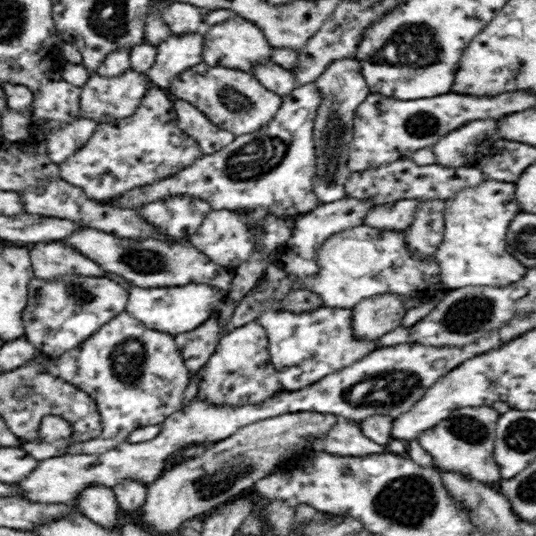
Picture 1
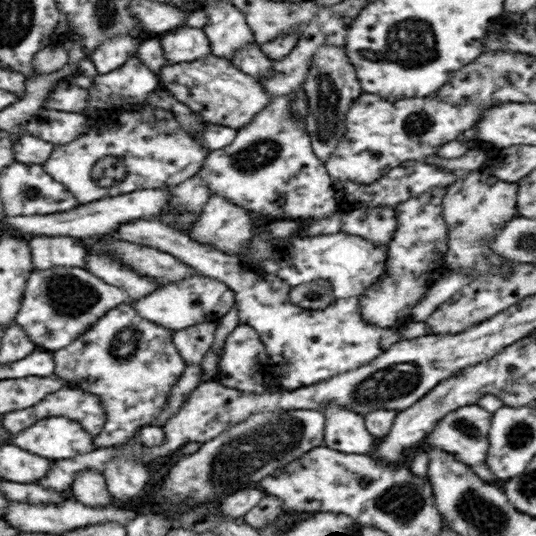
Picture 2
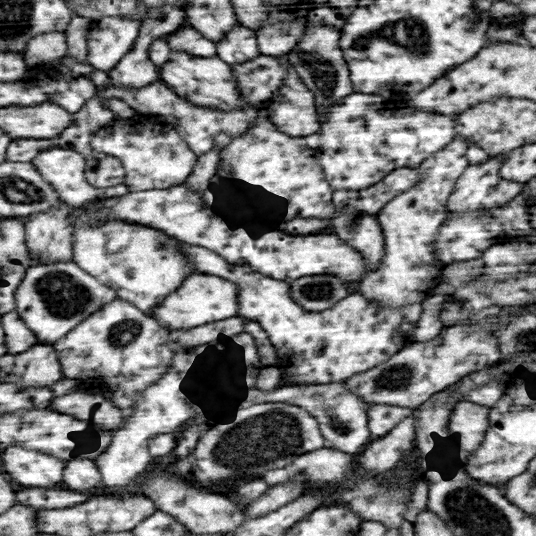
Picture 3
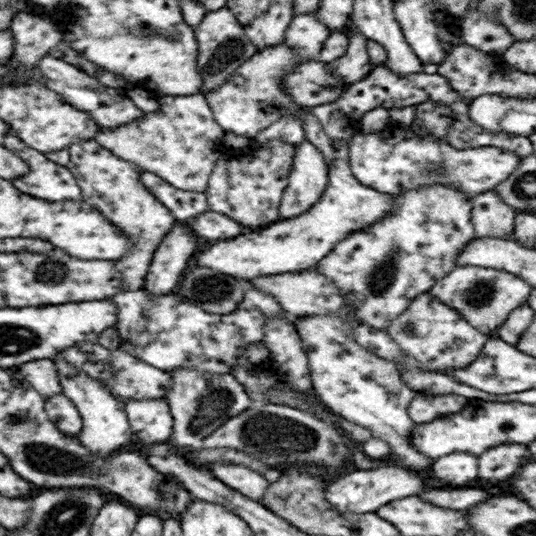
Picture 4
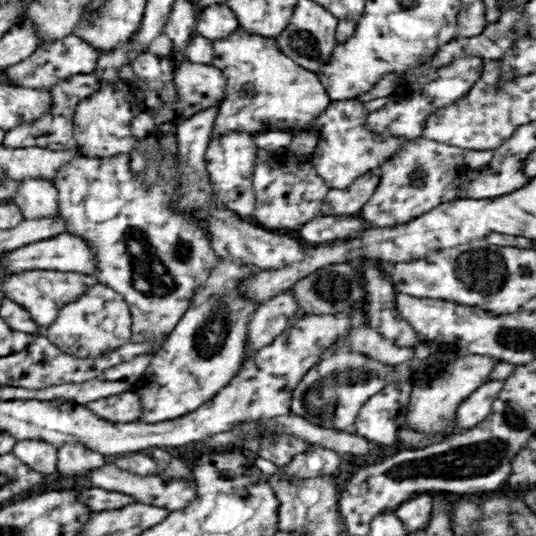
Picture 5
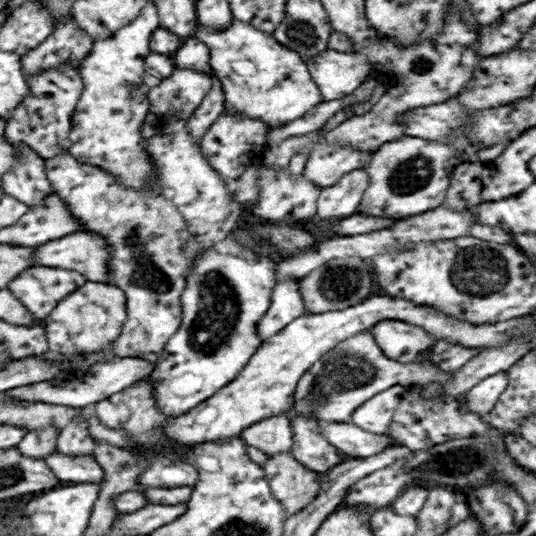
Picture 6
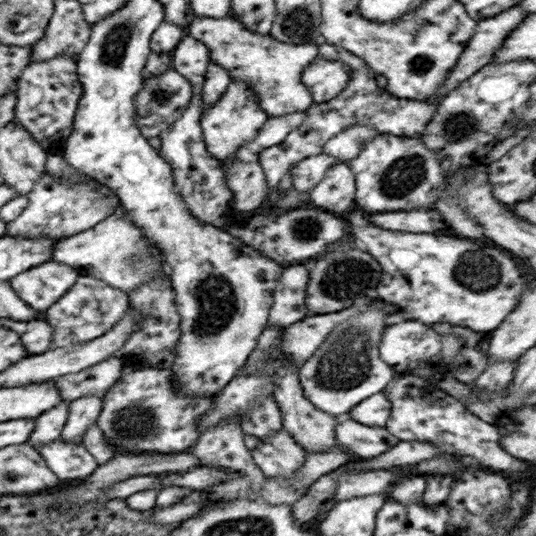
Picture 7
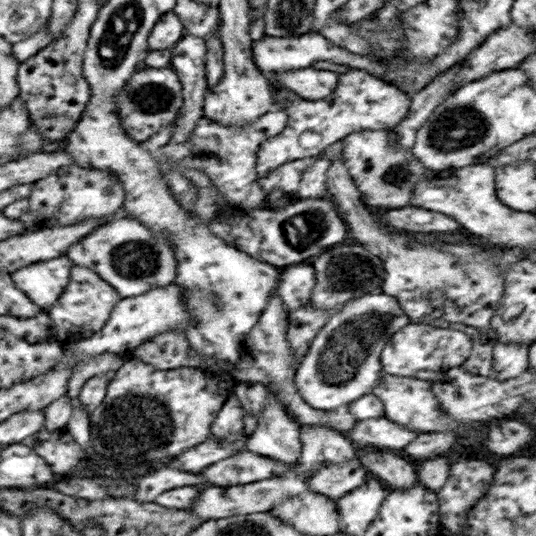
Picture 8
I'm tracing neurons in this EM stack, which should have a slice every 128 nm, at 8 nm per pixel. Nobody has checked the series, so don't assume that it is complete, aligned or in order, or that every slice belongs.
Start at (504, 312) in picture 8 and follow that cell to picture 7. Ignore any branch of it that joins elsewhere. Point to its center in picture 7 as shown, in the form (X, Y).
(534, 320)

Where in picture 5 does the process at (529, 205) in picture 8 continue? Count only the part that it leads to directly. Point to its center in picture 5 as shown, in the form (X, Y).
(503, 175)

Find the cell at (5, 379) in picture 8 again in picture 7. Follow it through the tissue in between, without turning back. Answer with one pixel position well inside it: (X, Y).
(9, 349)

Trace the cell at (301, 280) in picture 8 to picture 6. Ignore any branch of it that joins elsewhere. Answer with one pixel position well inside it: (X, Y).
(286, 305)

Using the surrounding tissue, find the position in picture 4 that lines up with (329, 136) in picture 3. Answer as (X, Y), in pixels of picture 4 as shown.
(206, 136)

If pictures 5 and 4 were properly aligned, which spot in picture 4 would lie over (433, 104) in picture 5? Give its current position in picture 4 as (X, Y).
(102, 104)

